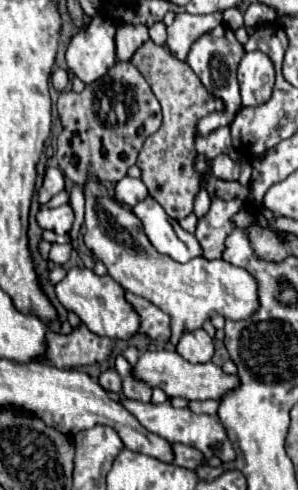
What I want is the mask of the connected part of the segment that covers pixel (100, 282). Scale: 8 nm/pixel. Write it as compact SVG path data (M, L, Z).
M72 268L66 278L56 284L56 296L68 312L78 314L86 328L98 336L106 336L110 340L130 340L140 330L140 314L124 298L122 286L108 274L98 276L90 268Z

